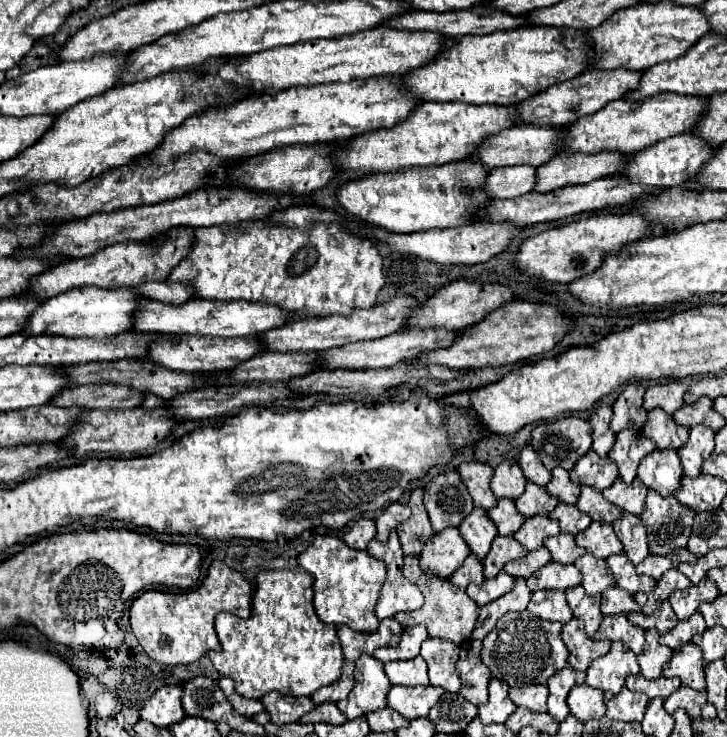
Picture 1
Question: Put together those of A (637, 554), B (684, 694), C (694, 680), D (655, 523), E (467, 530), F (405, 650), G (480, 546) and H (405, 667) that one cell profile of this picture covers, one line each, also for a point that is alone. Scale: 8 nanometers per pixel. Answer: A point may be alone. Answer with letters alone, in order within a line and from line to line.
A
B
C
D
E G
F
H

